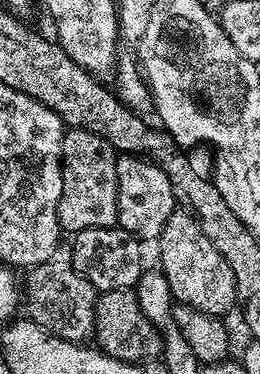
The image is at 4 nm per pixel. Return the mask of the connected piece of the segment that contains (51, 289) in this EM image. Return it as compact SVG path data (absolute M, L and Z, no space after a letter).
M59 245L48 261L40 261L40 265L29 268L25 272L26 287L24 283L25 314L36 325L43 327L50 335L60 337L64 341L73 343L86 343L94 334L94 308L98 306L98 295L94 287L74 267L74 253L69 246Z

